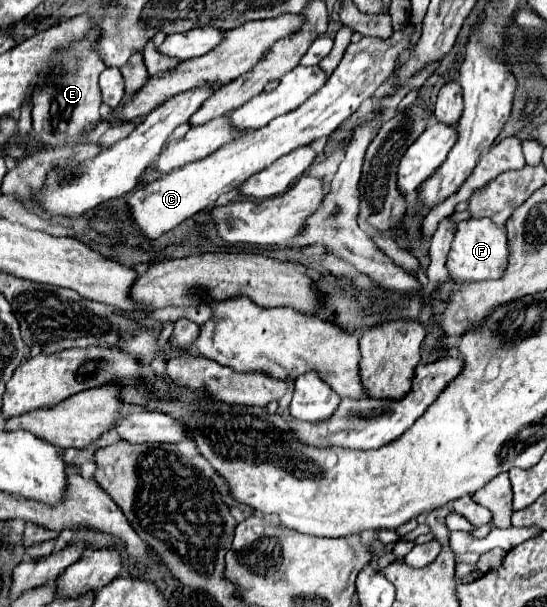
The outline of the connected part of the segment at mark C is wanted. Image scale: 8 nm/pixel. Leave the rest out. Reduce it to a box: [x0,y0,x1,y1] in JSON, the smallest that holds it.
[125,24,411,240]

